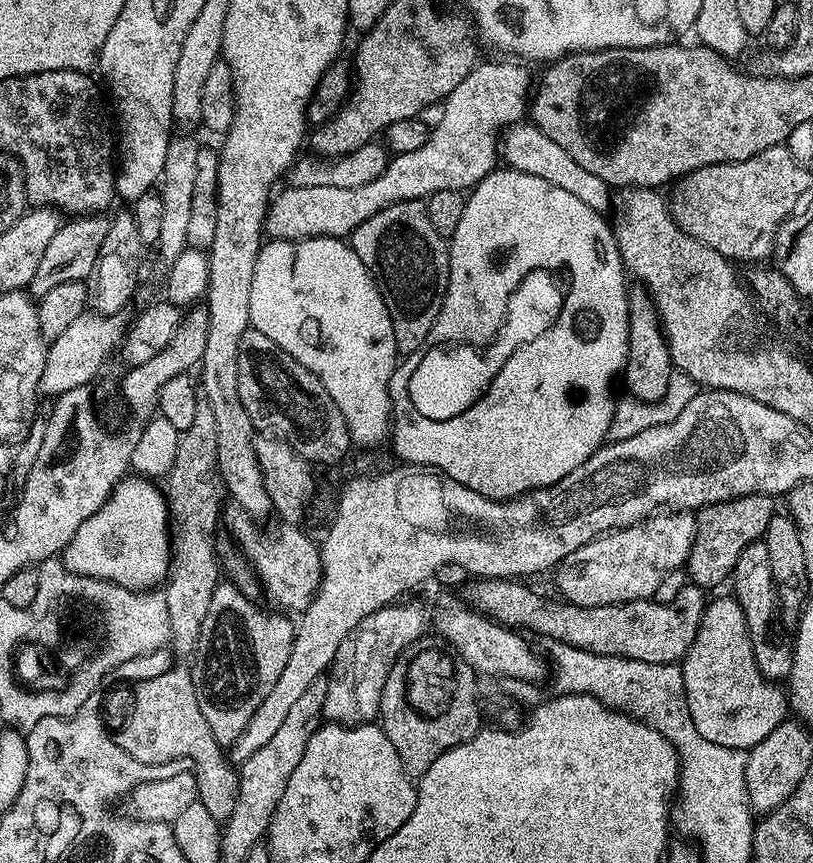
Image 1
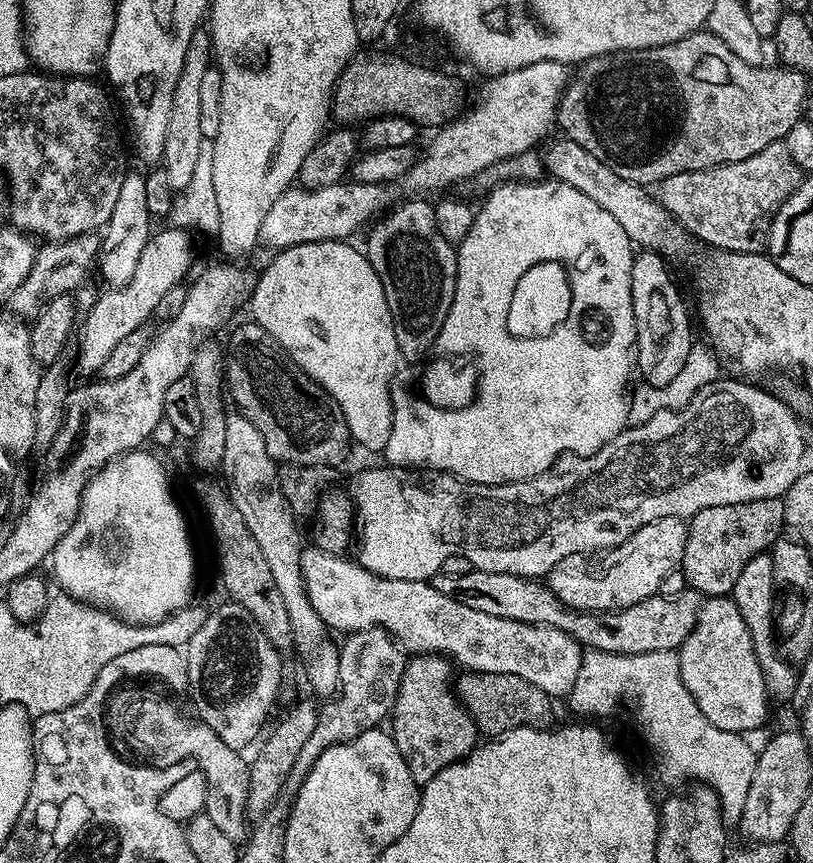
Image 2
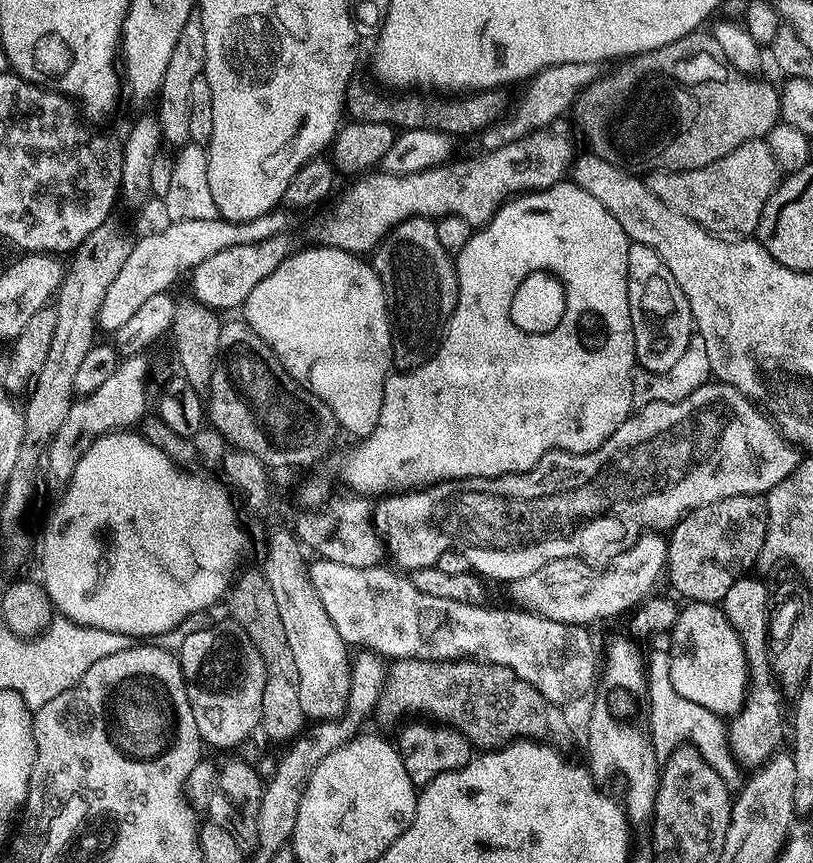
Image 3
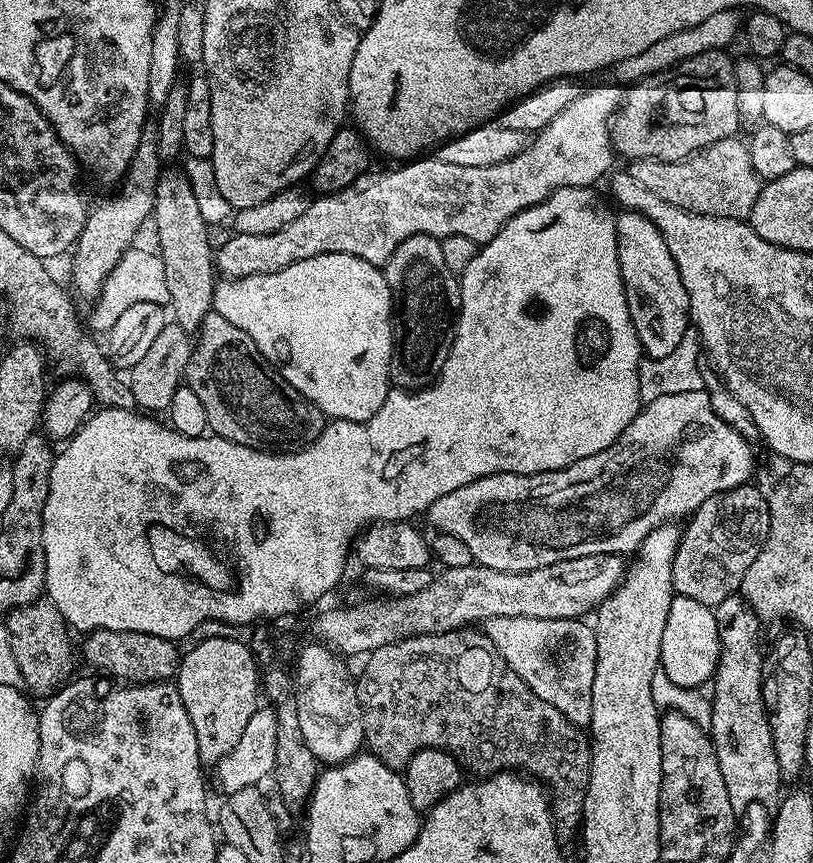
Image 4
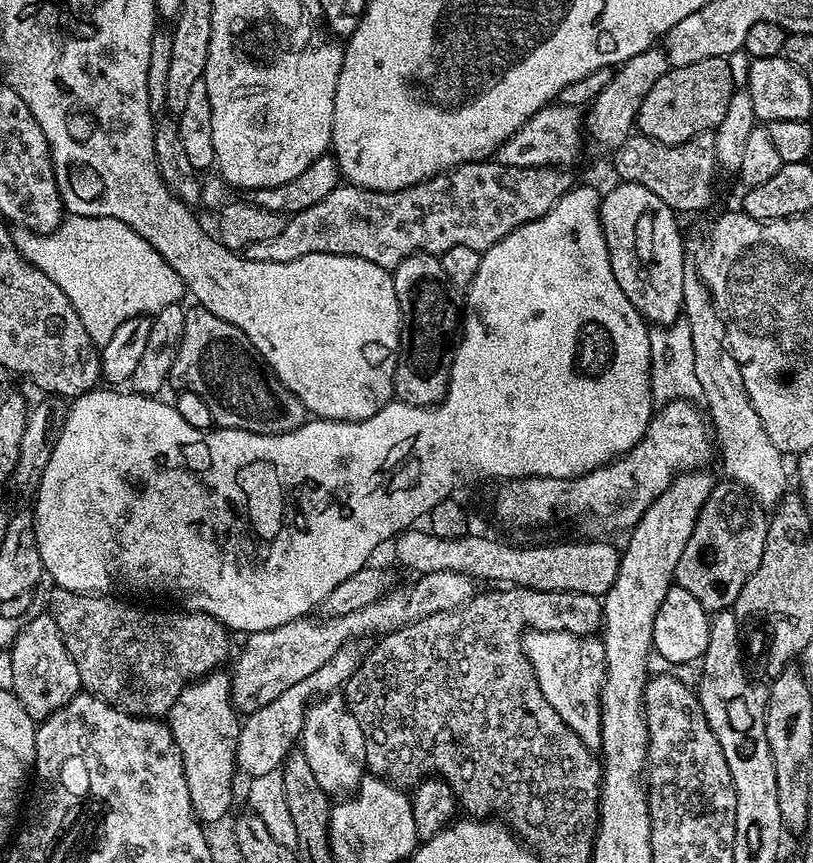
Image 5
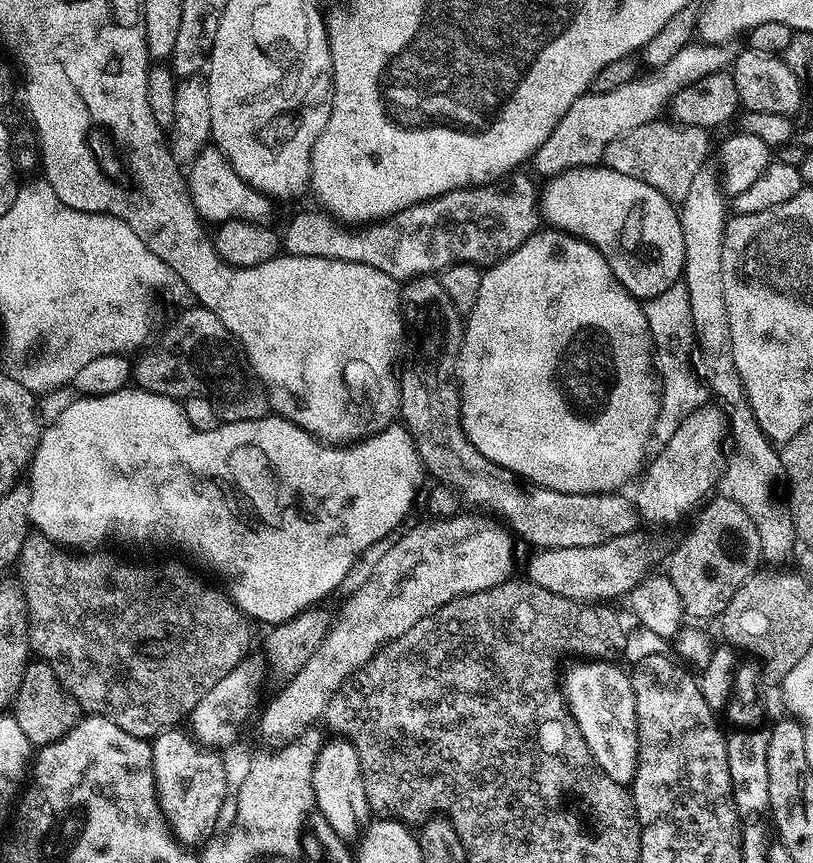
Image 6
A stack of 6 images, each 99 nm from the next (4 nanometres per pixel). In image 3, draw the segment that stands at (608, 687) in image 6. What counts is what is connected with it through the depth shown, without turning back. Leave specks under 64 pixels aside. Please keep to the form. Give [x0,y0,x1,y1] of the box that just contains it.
[310,558,598,706]

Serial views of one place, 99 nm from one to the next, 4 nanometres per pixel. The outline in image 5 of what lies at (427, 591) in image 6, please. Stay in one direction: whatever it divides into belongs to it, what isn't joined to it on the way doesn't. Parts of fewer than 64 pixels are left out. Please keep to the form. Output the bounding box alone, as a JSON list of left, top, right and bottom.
[236,648,356,777]

